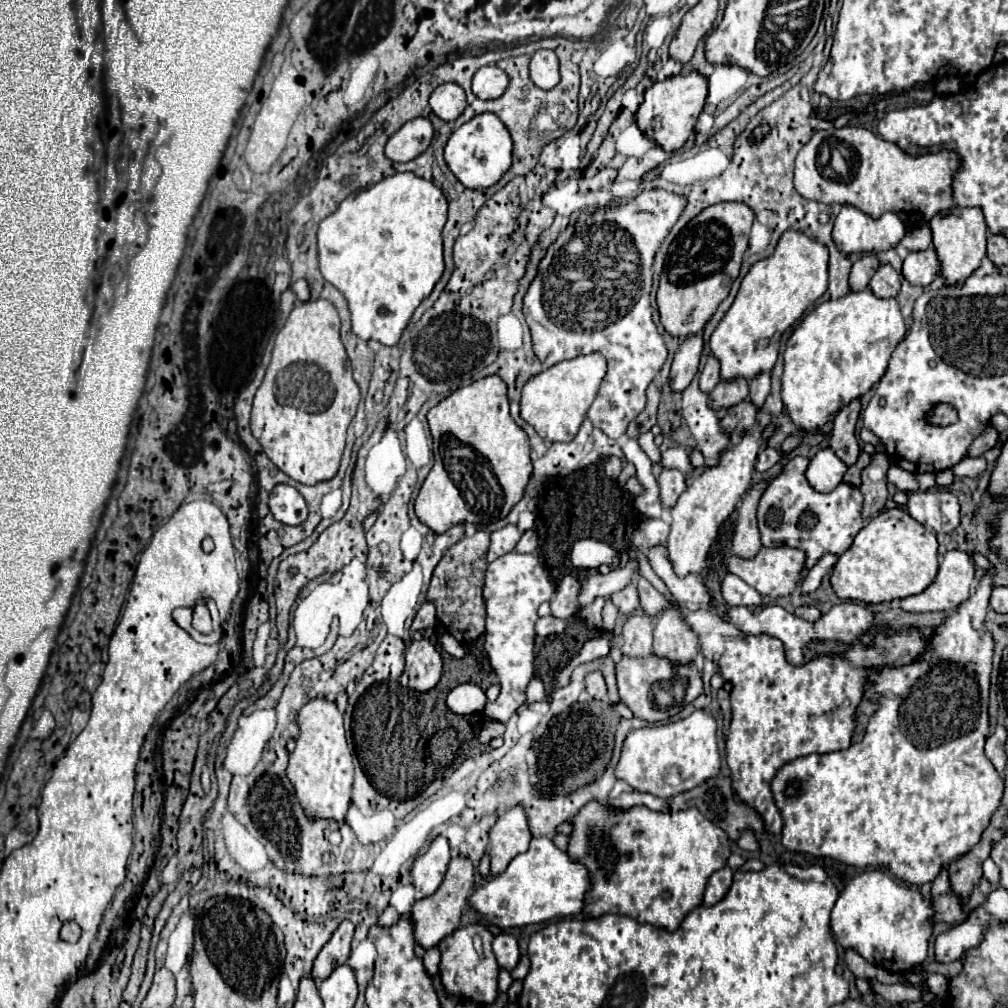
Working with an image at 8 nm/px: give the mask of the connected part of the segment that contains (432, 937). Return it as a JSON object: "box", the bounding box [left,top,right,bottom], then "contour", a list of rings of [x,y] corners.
{"box":[412,856,474,948],"contour":[[[454,856],[448,864],[448,872],[444,876],[444,882],[440,884],[440,888],[424,898],[414,902],[412,906],[412,916],[414,916],[414,936],[416,942],[420,942],[424,948],[432,948],[436,946],[442,938],[446,938],[448,934],[452,934],[456,930],[456,926],[460,924],[460,914],[466,906],[466,898],[474,888],[474,864],[468,856]]]}

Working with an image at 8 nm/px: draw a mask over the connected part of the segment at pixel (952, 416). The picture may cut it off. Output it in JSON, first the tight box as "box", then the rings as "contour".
{"box":[924,402,958,426],"contour":[[[938,402],[938,404],[932,404],[932,410],[930,410],[930,414],[924,416],[924,420],[930,426],[950,426],[958,420],[958,412],[952,404]]]}

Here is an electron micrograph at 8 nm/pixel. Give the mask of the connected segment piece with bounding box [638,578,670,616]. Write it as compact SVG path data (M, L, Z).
M640 578L638 580L638 592L640 592L640 606L644 608L644 612L648 616L656 616L660 614L664 608L668 608L668 600L646 580L646 578Z

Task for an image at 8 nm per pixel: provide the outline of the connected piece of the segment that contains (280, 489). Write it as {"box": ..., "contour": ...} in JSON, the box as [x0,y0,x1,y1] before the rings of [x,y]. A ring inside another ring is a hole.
{"box":[270,484,308,526],"contour":[[[278,484],[270,492],[270,512],[286,526],[300,526],[308,518],[308,508],[302,494],[288,484]]]}

